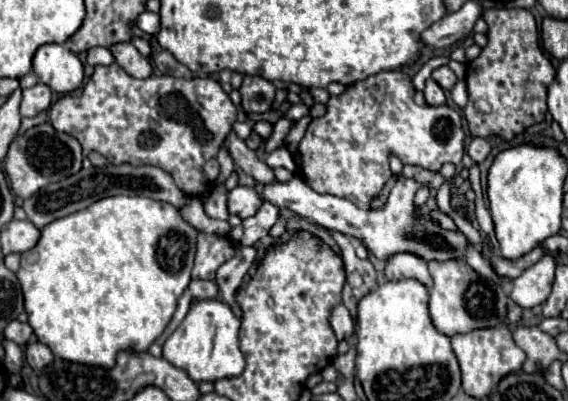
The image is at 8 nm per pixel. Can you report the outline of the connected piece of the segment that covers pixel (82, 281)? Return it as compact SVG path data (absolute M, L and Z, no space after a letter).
M130 195L106 197L106 199L92 203L90 207L86 207L82 211L76 211L72 215L66 215L66 217L52 221L50 225L46 225L42 229L38 243L30 251L22 253L20 269L16 273L20 287L22 287L22 295L24 295L28 323L34 329L38 341L46 343L56 357L62 357L66 361L76 361L76 363L98 365L98 367L112 367L116 363L116 353L120 349L146 351L150 347L150 343L156 341L156 337L160 337L162 331L166 329L166 325L170 323L170 319L176 311L176 303L190 283L194 255L196 255L196 241L198 241L198 231L184 221L180 209L176 209L170 203L160 203L160 201L154 201L148 197L138 197L138 195L134 195L134 197L130 197Z

